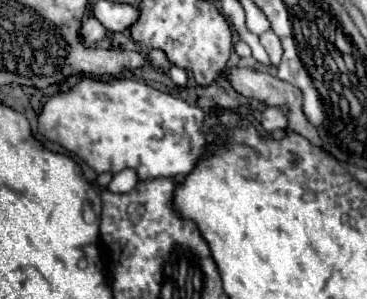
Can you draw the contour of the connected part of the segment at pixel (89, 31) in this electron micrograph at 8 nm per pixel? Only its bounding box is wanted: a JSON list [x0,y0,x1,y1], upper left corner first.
[81,16,107,46]

